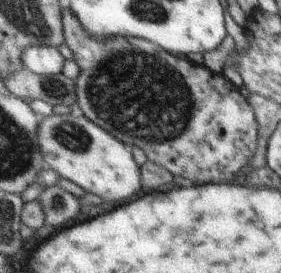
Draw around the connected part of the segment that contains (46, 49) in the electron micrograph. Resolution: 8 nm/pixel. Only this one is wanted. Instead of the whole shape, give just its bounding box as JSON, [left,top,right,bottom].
[21,45,65,77]

